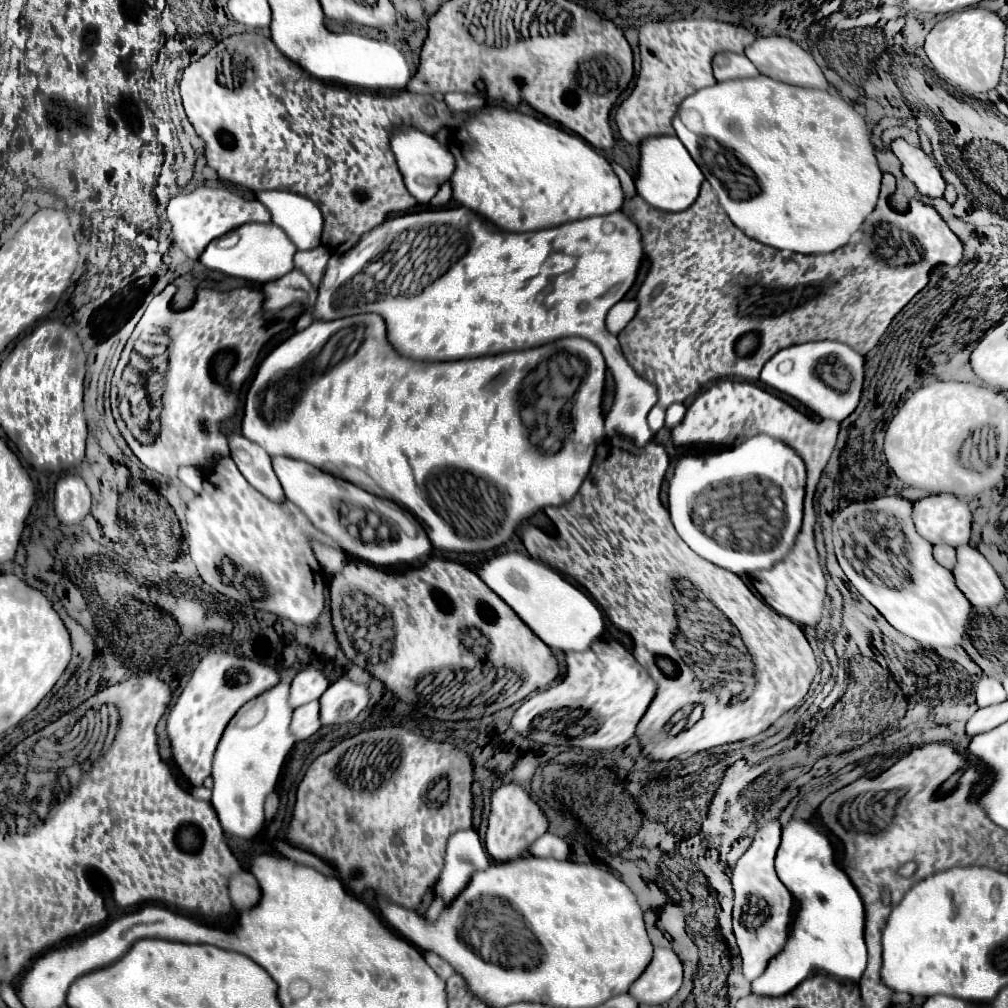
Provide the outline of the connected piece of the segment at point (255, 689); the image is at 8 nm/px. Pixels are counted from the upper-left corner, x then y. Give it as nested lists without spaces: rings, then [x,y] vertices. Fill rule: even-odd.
[[[211,652],[199,662],[189,684],[167,714],[167,732],[171,738],[173,758],[191,786],[203,786],[203,780],[211,776],[211,764],[213,754],[217,750],[217,742],[221,740],[225,726],[237,714],[237,710],[245,702],[273,688],[277,682],[277,666],[249,658],[237,658],[227,652]]]

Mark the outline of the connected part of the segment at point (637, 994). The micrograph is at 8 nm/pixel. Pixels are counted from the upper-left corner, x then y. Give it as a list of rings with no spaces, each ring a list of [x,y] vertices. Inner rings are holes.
[[[655,948],[651,964],[631,984],[629,994],[639,1004],[661,1004],[677,994],[683,982],[683,966],[671,948]]]

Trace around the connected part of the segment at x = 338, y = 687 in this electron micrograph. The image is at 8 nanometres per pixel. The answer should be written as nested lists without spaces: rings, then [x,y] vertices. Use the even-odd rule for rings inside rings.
[[[341,678],[333,682],[321,696],[321,722],[323,726],[351,722],[367,704],[369,704],[367,686]]]

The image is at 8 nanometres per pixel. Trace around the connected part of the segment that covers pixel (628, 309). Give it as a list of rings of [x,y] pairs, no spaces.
[[[621,300],[621,302],[617,302],[617,304],[609,310],[609,314],[607,314],[607,322],[605,322],[605,324],[607,324],[607,330],[609,330],[613,336],[617,336],[617,334],[629,324],[629,320],[635,318],[637,306],[639,306],[637,300]]]

